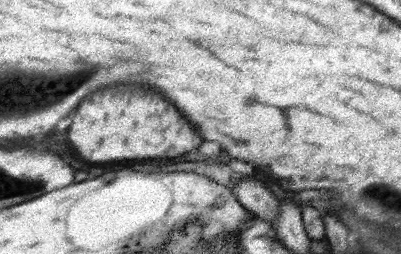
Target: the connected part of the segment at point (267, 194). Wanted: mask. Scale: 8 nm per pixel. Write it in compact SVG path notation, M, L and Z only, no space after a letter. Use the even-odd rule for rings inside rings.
M253 176L234 182L230 187L246 210L258 219L274 222L280 209L279 200L264 182Z

